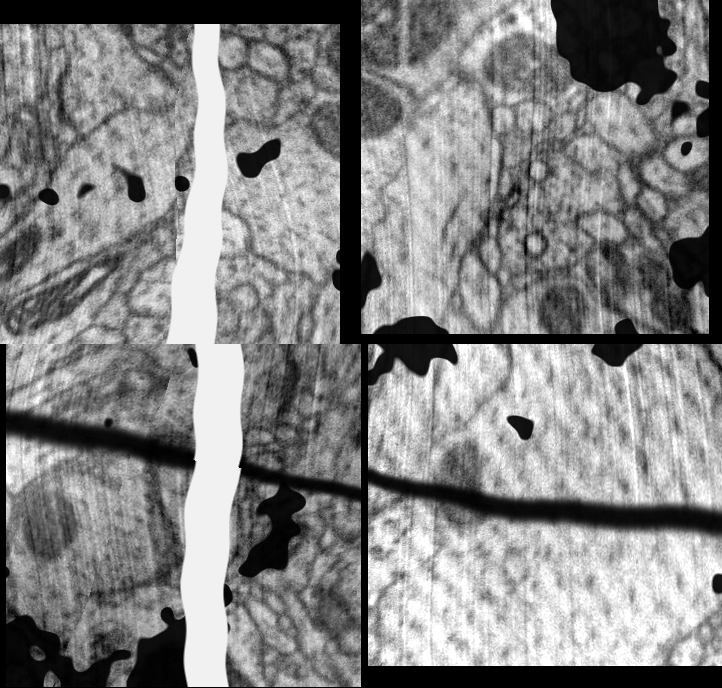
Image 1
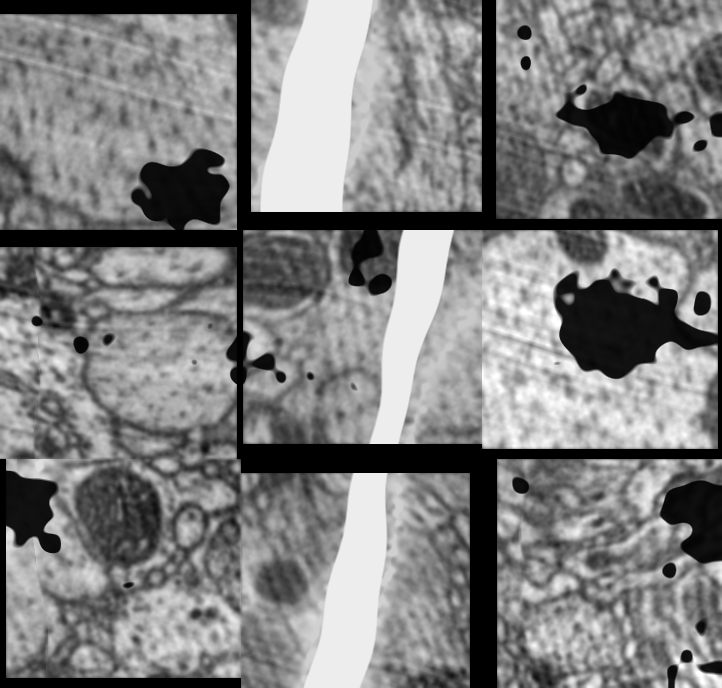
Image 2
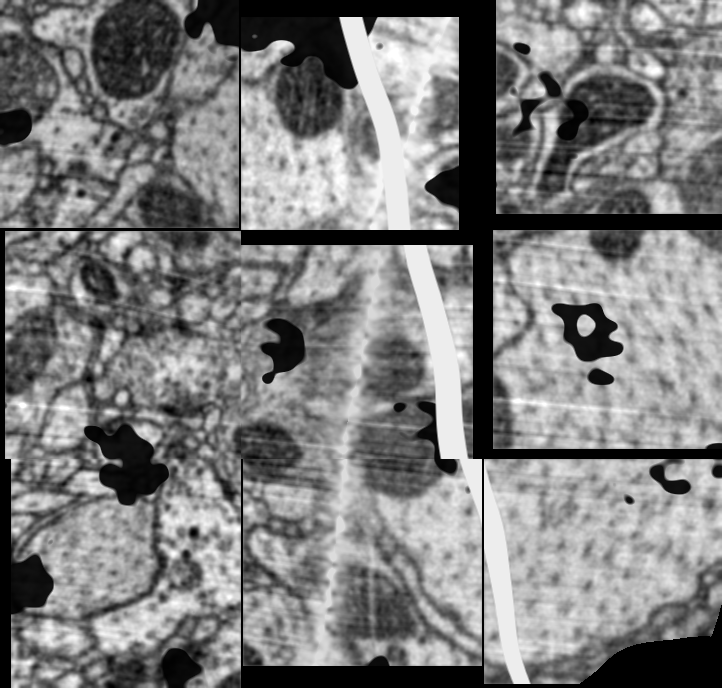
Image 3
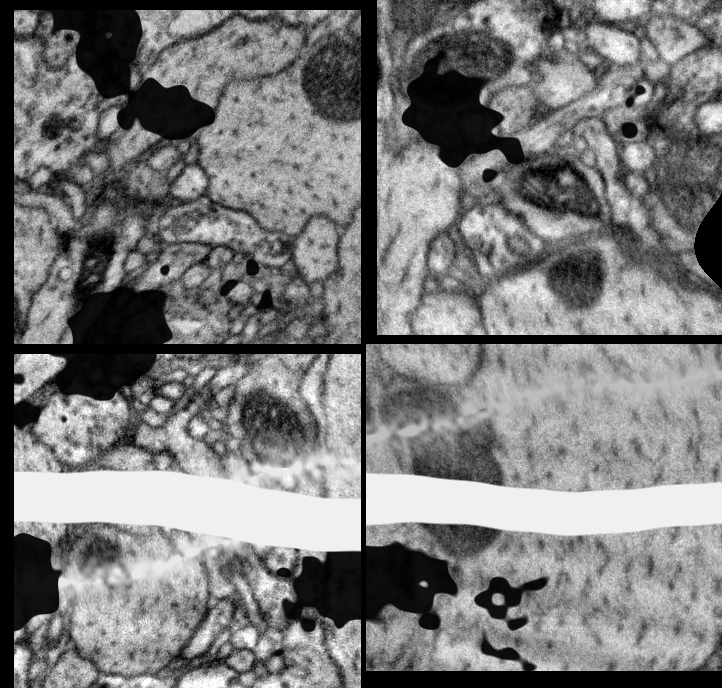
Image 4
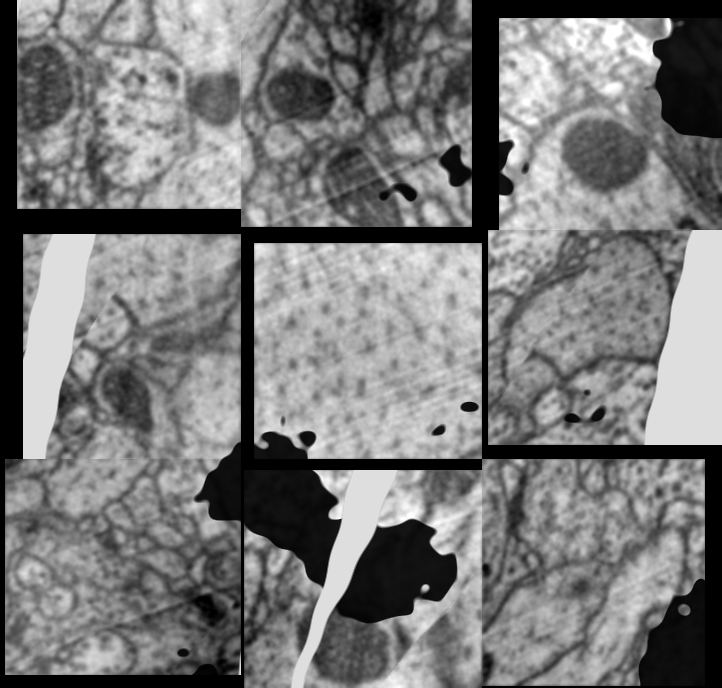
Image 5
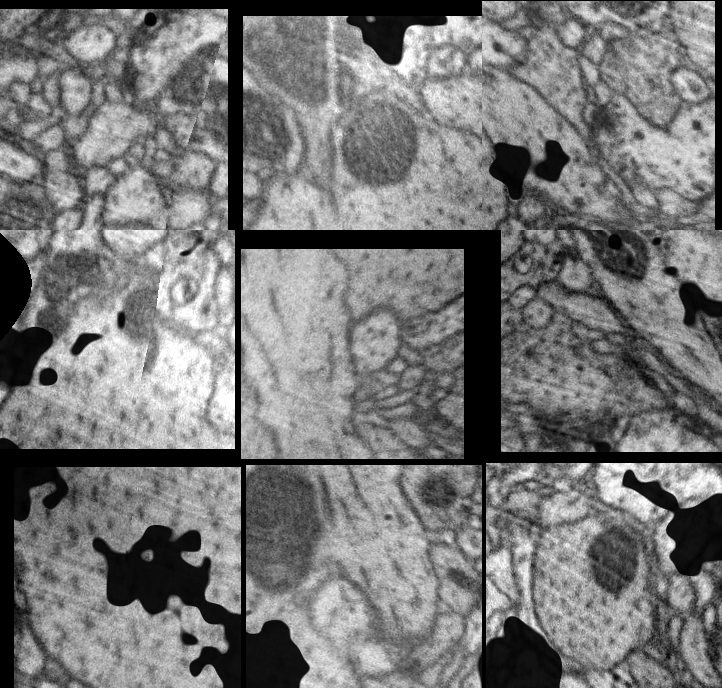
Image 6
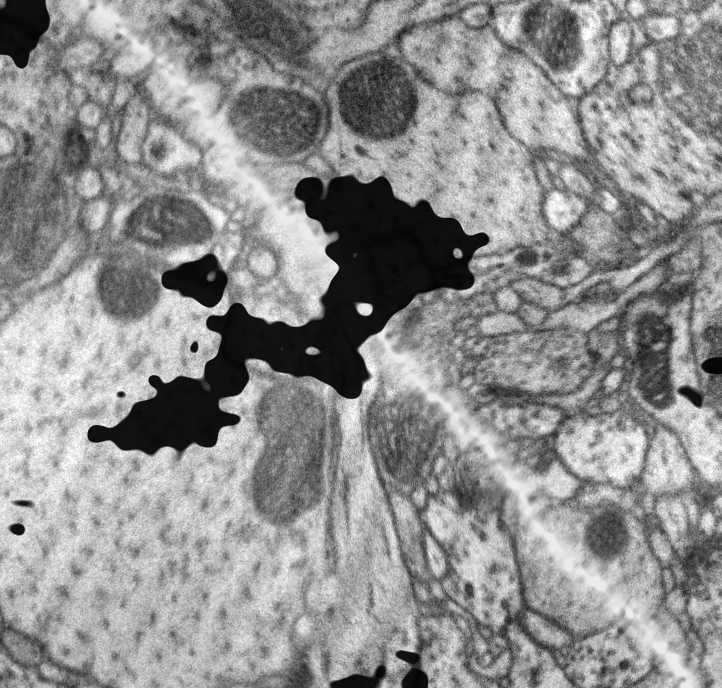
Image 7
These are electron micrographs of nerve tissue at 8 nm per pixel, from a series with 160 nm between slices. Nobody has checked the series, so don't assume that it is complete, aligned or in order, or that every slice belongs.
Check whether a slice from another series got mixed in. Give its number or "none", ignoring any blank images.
none

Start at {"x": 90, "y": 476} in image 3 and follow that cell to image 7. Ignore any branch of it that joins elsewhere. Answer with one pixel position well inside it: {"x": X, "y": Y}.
{"x": 470, "y": 474}

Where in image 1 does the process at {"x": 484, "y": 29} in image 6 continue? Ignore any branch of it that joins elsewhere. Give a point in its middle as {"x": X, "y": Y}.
{"x": 229, "y": 51}

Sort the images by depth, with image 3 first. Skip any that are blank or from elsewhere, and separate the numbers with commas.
3, 2, 7, 4, 6, 1, 5

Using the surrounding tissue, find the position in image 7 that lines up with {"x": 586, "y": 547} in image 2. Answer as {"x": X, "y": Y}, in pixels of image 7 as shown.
{"x": 587, "y": 290}

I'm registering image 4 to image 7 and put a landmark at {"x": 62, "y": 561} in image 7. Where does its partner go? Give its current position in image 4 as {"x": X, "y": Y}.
{"x": 663, "y": 571}

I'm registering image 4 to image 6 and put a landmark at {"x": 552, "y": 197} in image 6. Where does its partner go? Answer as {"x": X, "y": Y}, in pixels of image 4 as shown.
{"x": 151, "y": 161}

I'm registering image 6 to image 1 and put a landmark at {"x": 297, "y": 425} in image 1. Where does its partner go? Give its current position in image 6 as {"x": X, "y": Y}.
{"x": 422, "y": 446}

